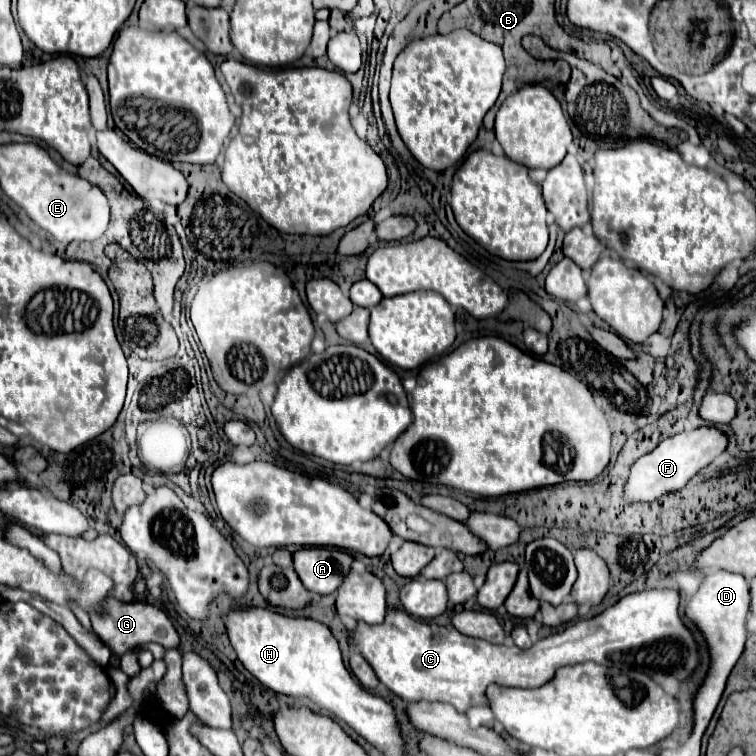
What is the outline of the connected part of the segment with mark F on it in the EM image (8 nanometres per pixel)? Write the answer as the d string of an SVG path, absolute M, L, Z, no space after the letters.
M701 426L695 430L685 430L677 436L671 436L667 440L663 440L653 452L641 456L633 468L631 468L631 476L629 482L625 486L625 496L627 500L633 502L651 502L657 500L659 496L667 494L667 492L675 492L685 488L685 484L705 466L709 466L729 444L727 434L723 434L717 428L709 428L709 426Z

